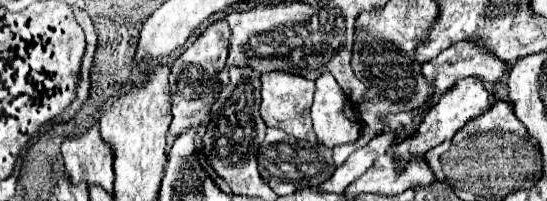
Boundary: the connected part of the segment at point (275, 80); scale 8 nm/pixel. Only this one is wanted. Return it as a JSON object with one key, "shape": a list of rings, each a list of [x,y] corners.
{"shape":[[[267,72],[261,74],[261,118],[267,126],[285,130],[287,134],[317,144],[317,136],[311,124],[311,104],[315,82],[303,76],[293,76],[289,72]]]}

